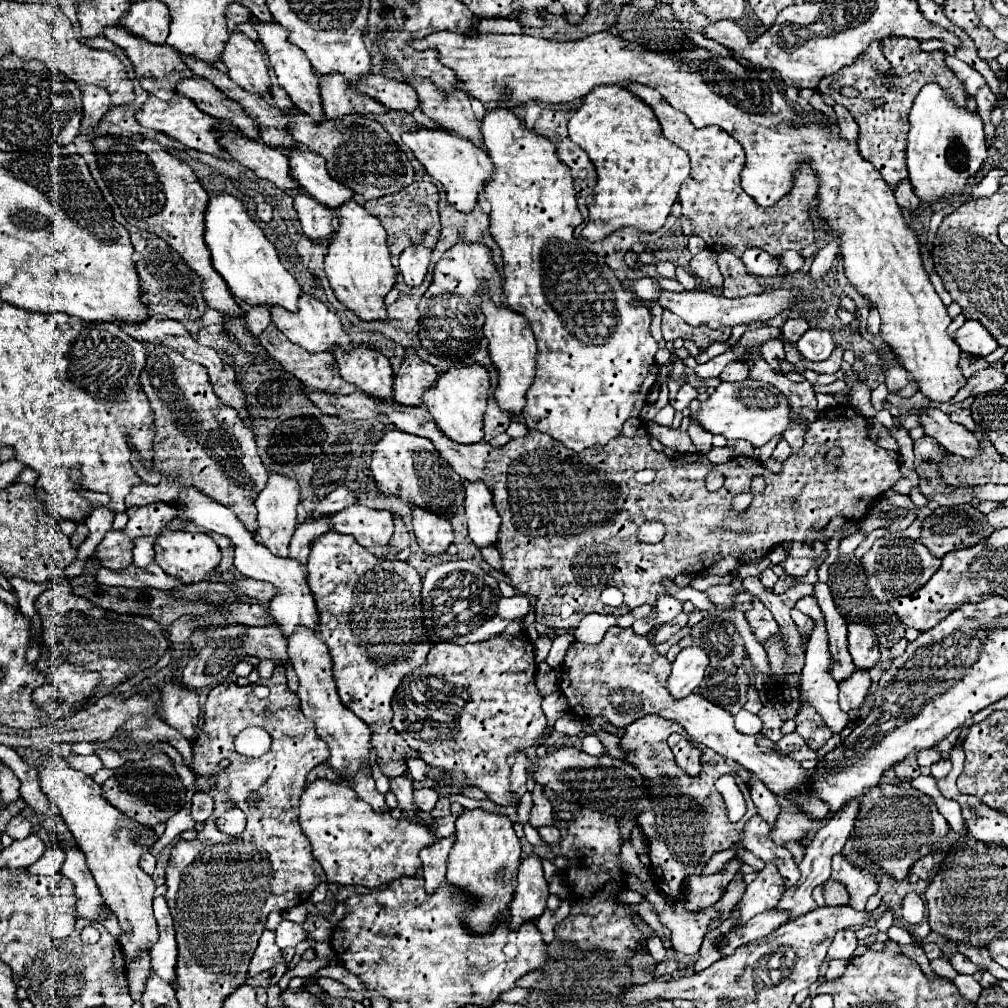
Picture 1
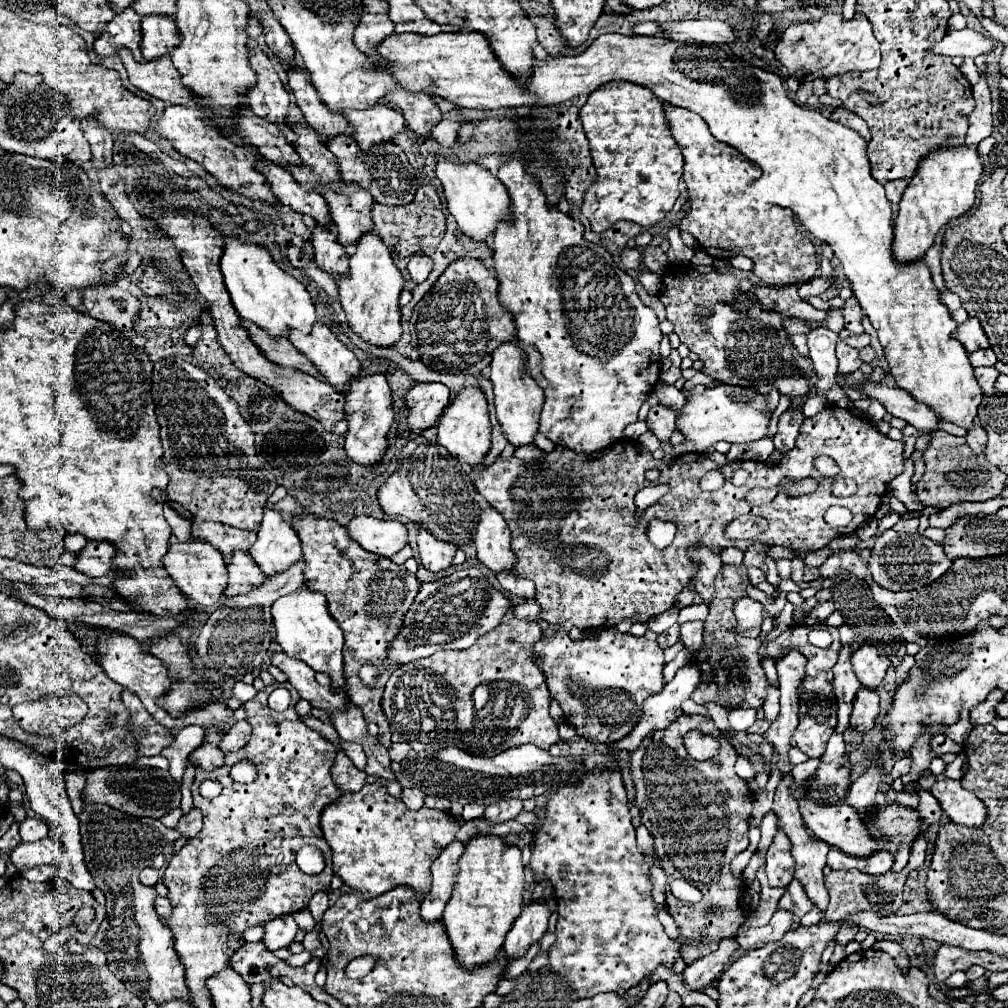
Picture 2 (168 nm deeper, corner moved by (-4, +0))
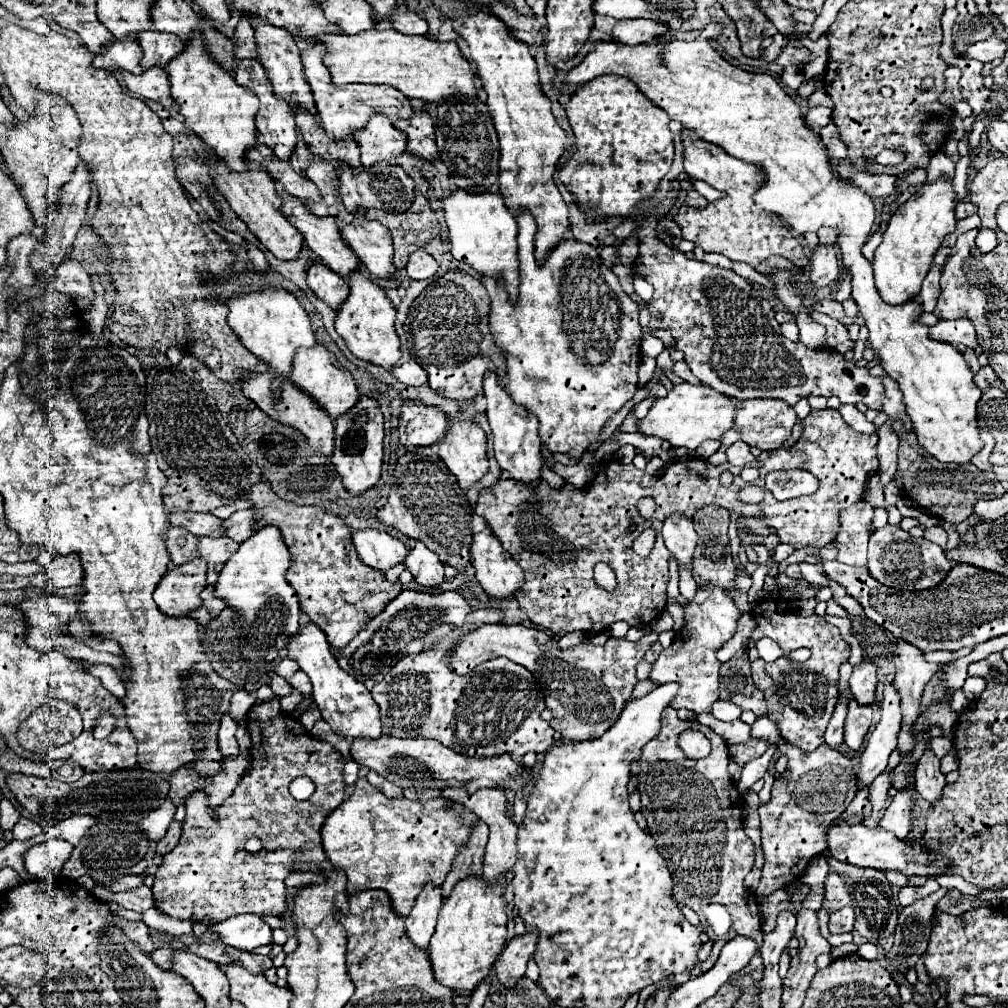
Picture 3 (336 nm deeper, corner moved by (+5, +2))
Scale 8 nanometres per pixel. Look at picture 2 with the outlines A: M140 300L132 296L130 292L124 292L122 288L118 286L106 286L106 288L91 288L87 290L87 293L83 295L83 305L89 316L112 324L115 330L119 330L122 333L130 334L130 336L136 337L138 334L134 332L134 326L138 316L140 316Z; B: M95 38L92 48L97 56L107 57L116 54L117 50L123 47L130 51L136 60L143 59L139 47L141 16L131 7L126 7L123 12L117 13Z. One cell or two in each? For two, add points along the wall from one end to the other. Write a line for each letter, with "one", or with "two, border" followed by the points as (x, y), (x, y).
A: one
B: one

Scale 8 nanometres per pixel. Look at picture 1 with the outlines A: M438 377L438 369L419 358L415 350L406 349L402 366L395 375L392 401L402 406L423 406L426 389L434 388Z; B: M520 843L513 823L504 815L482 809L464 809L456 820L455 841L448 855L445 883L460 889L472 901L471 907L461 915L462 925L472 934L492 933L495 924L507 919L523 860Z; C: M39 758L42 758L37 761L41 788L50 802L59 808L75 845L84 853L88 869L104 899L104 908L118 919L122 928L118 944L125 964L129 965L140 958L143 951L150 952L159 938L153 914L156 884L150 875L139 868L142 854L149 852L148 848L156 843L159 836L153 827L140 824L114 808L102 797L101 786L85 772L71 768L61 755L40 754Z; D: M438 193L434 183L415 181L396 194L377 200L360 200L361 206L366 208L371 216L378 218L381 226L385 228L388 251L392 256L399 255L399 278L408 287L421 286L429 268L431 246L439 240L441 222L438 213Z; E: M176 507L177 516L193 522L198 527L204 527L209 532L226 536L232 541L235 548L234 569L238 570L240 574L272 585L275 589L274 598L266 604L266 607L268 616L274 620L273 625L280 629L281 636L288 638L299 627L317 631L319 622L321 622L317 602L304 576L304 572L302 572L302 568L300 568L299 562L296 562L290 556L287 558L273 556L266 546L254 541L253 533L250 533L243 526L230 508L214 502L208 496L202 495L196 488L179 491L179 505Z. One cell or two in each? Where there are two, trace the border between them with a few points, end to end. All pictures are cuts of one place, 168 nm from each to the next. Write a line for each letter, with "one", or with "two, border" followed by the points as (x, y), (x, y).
A: one
B: one
C: one
D: two, border (430, 246), (409, 244), (399, 255)
E: one

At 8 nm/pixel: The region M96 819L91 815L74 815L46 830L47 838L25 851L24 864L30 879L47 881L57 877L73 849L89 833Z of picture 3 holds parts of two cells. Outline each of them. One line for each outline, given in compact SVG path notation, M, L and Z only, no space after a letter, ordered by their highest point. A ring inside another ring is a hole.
M74 815L67 820L56 823L53 827L49 827L45 835L66 840L75 847L89 833L95 822L96 819L91 815Z
M47 837L45 841L25 851L24 864L30 879L47 881L57 877L69 860L74 847L66 840Z

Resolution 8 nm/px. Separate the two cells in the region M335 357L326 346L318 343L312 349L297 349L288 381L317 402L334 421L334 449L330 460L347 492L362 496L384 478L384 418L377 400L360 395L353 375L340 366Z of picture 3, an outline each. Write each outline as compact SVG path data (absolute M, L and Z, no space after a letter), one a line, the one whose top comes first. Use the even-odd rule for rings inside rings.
M318 343L312 346L312 349L297 349L288 379L295 388L310 396L312 401L317 402L333 421L356 407L360 397L353 375L340 366L335 357L326 346Z
M360 395L356 407L334 420L334 449L330 460L349 494L362 496L383 480L383 438L384 418L377 400L369 396Z

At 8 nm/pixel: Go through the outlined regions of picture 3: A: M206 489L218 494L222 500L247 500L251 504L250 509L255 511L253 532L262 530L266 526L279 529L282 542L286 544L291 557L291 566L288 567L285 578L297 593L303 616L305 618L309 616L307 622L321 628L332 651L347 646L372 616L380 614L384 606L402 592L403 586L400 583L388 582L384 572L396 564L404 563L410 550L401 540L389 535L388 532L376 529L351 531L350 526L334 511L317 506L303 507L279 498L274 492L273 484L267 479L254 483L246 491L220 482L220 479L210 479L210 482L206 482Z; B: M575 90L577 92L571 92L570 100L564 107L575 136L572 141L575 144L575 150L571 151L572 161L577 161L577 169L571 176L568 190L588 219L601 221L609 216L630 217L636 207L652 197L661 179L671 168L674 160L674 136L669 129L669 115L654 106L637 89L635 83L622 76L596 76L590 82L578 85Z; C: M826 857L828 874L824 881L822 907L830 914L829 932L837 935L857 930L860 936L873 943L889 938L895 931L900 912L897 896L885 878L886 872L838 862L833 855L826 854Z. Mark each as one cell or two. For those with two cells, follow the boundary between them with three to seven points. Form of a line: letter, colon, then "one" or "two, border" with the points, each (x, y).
A: two, border (352, 531), (353, 549), (358, 559), (362, 563), (383, 573)
B: one
C: two, border (830, 915), (839, 907), (850, 904), (855, 910), (854, 929)

